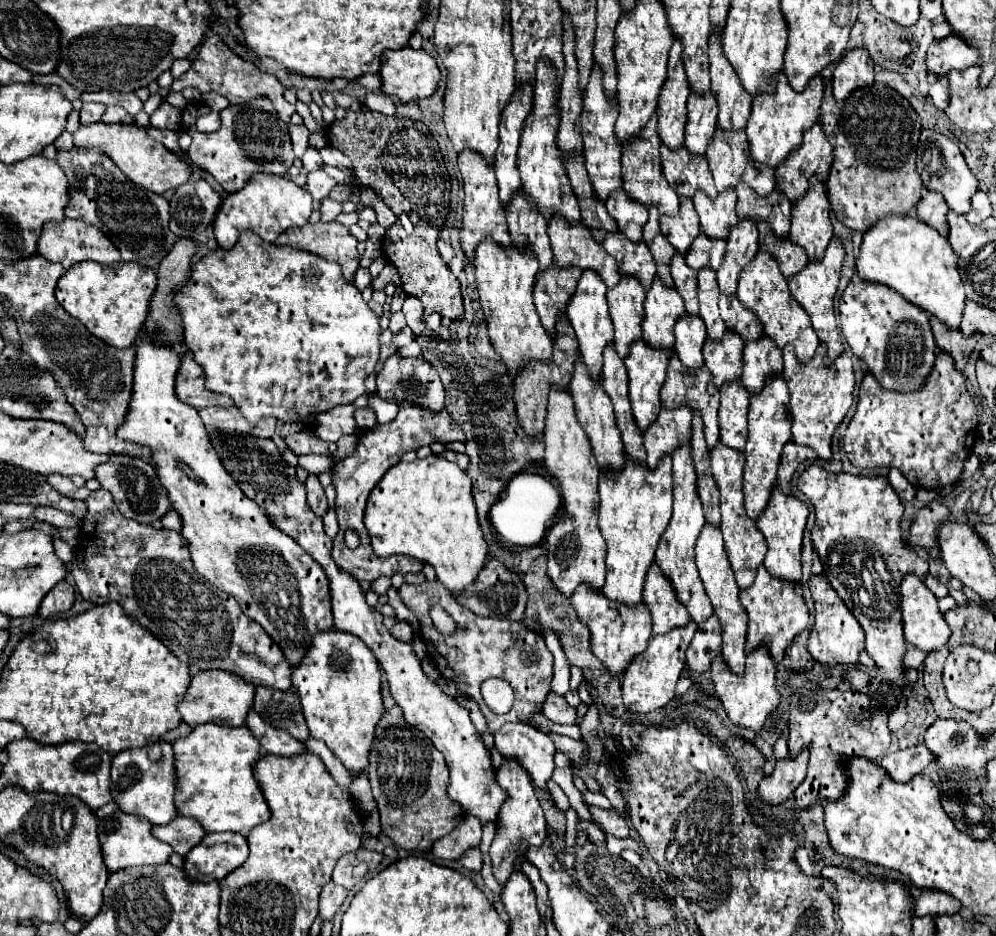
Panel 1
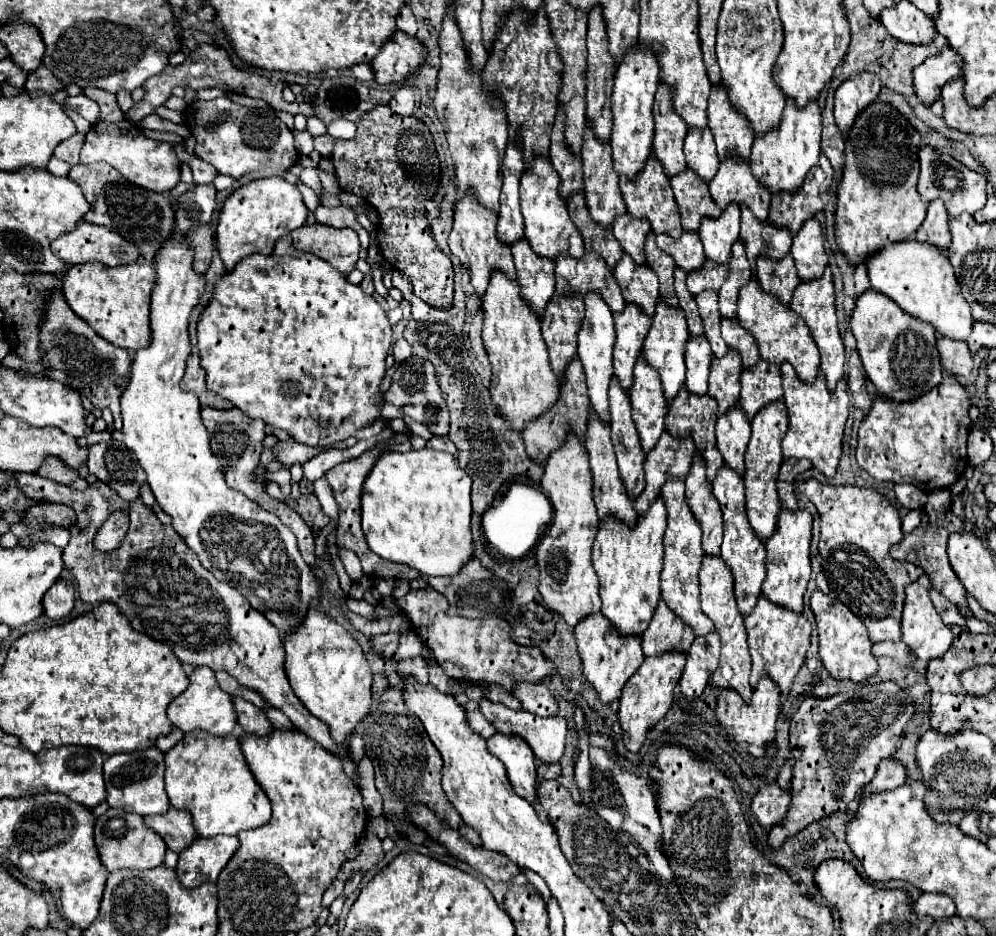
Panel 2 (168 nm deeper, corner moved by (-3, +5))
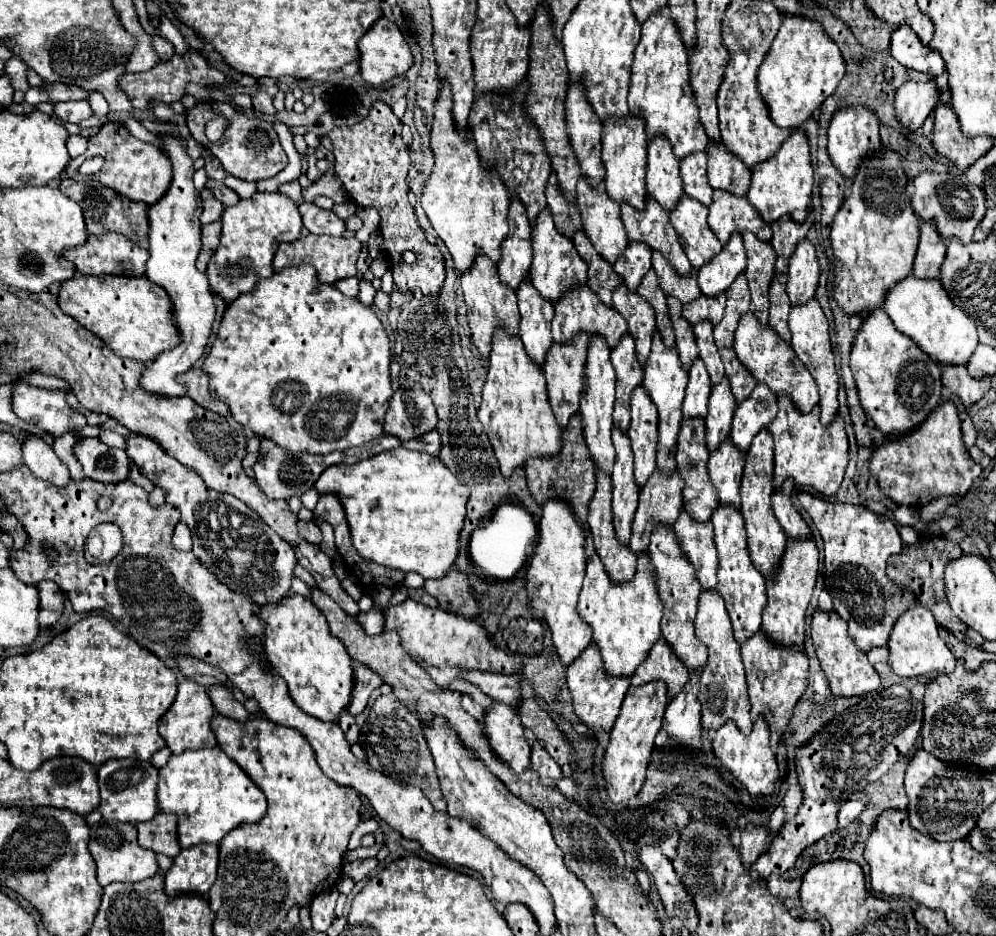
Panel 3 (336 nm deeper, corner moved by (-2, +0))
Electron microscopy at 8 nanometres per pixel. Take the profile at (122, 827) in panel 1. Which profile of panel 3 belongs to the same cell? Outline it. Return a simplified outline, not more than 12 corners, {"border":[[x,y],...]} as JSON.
{"border":[[131,823],[91,827],[97,879],[137,883],[159,871]]}

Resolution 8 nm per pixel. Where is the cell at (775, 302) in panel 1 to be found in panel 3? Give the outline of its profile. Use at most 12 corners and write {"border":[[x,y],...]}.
{"border":[[745,313],[735,355],[757,383],[809,413],[817,385],[791,345]]}

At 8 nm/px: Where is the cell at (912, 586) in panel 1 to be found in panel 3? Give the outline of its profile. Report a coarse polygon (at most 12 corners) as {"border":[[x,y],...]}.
{"border":[[913,603],[889,637],[899,677],[941,675],[955,657],[929,609]]}

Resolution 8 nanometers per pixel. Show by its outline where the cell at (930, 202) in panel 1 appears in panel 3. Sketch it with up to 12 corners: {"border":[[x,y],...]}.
{"border":[[933,221],[921,223],[913,275],[939,279],[945,241]]}

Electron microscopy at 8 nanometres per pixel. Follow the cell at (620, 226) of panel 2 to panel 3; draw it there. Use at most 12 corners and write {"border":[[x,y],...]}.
{"border":[[629,243],[613,265],[631,293],[651,269],[651,249]]}

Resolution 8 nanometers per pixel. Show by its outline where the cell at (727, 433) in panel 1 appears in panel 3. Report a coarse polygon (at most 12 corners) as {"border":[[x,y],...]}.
{"border":[[729,439],[707,471],[721,505],[741,507],[745,455]]}

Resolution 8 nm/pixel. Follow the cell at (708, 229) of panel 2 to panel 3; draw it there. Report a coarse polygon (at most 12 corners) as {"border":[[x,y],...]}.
{"border":[[741,235],[699,273],[701,295],[717,297],[745,271]]}

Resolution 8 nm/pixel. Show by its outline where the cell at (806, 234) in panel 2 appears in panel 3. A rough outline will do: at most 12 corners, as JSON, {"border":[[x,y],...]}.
{"border":[[803,239],[787,273],[791,305],[805,305],[815,295],[819,261]]}

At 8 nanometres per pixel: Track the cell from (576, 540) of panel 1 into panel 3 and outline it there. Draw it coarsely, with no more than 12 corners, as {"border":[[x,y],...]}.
{"border":[[543,505],[527,595],[561,665],[591,643],[577,615],[585,531]]}

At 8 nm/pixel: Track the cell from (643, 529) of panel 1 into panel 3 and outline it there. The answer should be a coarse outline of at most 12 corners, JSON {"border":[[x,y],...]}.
{"border":[[649,553],[613,583],[595,555],[577,605],[609,677],[661,637]]}

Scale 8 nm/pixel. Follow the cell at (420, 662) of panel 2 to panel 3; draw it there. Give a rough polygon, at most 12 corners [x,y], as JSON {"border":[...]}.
{"border":[[393,693],[373,703],[359,745],[373,769],[447,811],[419,719]]}

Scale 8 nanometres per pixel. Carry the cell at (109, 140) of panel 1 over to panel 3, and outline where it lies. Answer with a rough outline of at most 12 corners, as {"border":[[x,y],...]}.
{"border":[[105,123],[89,149],[67,163],[101,155],[93,181],[153,205],[169,189],[169,159],[135,139],[123,123]]}

